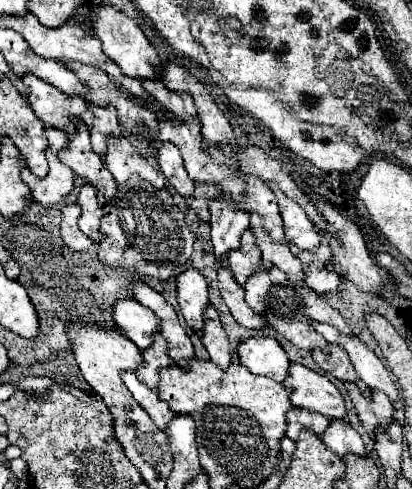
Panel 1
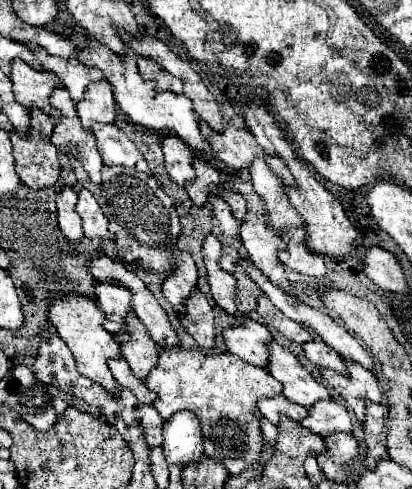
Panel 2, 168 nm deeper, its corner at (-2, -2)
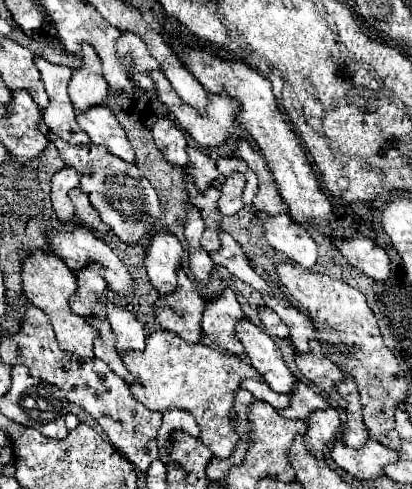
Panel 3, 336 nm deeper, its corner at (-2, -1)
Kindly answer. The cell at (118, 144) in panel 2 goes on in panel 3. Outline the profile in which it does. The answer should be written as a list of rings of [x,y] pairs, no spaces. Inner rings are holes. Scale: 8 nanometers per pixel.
[[[94,105],[84,113],[76,113],[76,121],[80,129],[90,135],[92,143],[106,145],[106,149],[122,161],[134,161],[134,149],[126,139],[126,133],[106,105]]]

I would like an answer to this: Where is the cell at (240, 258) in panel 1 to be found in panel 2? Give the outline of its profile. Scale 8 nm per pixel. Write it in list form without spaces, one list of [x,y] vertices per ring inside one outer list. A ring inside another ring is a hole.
[[[212,196],[208,200],[208,204],[212,206],[212,234],[222,242],[222,260],[220,260],[220,266],[222,270],[226,270],[228,274],[234,274],[236,272],[236,266],[240,262],[240,254],[238,254],[238,248],[242,244],[240,240],[240,228],[242,228],[242,222],[238,222],[234,218],[234,214],[230,212],[228,204],[222,200],[222,198],[216,198]]]

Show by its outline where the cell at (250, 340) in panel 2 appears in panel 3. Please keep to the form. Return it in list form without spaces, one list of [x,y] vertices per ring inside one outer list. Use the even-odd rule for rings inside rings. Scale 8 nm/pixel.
[[[226,287],[220,295],[216,295],[206,303],[202,315],[202,331],[212,343],[216,343],[224,351],[242,355],[242,343],[234,333],[234,325],[242,317],[244,313],[240,303],[236,301],[236,295],[232,293],[232,289]]]

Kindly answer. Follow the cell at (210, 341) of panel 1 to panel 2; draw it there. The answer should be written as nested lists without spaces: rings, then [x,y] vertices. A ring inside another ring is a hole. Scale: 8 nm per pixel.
[[[194,290],[194,294],[190,294],[188,314],[180,318],[182,318],[182,326],[188,330],[190,336],[194,336],[198,346],[214,348],[214,342],[216,342],[214,312],[212,312],[212,306],[208,304],[208,298],[200,290]]]

